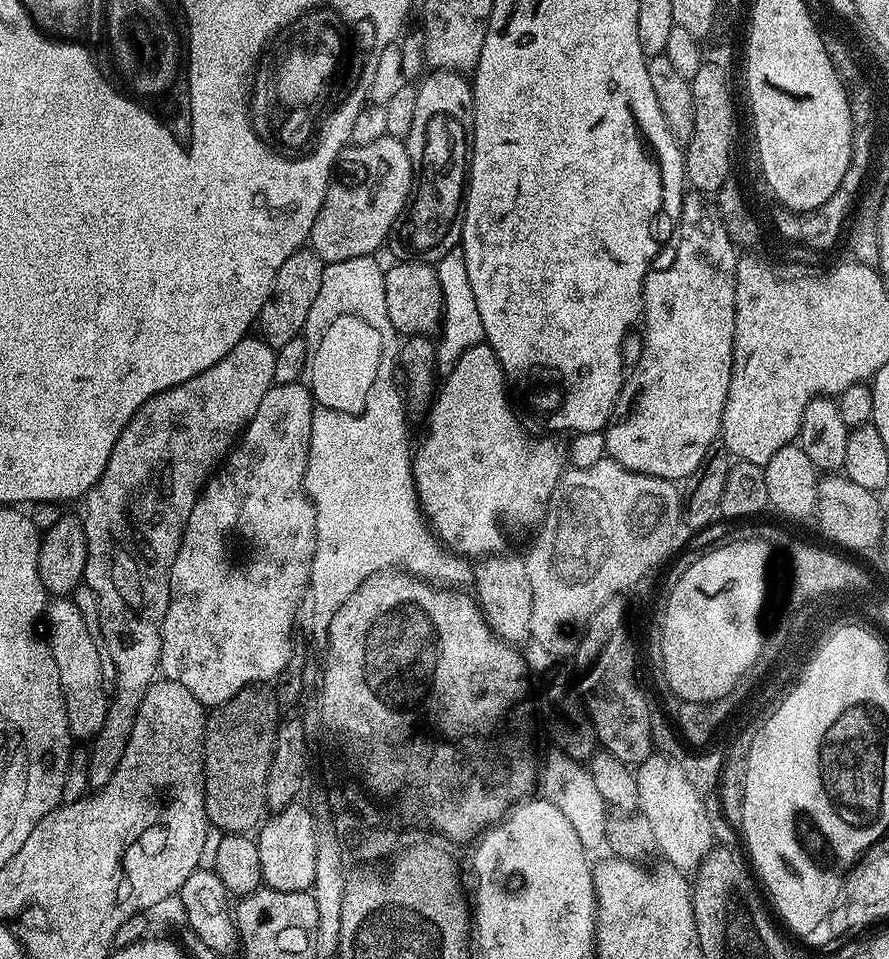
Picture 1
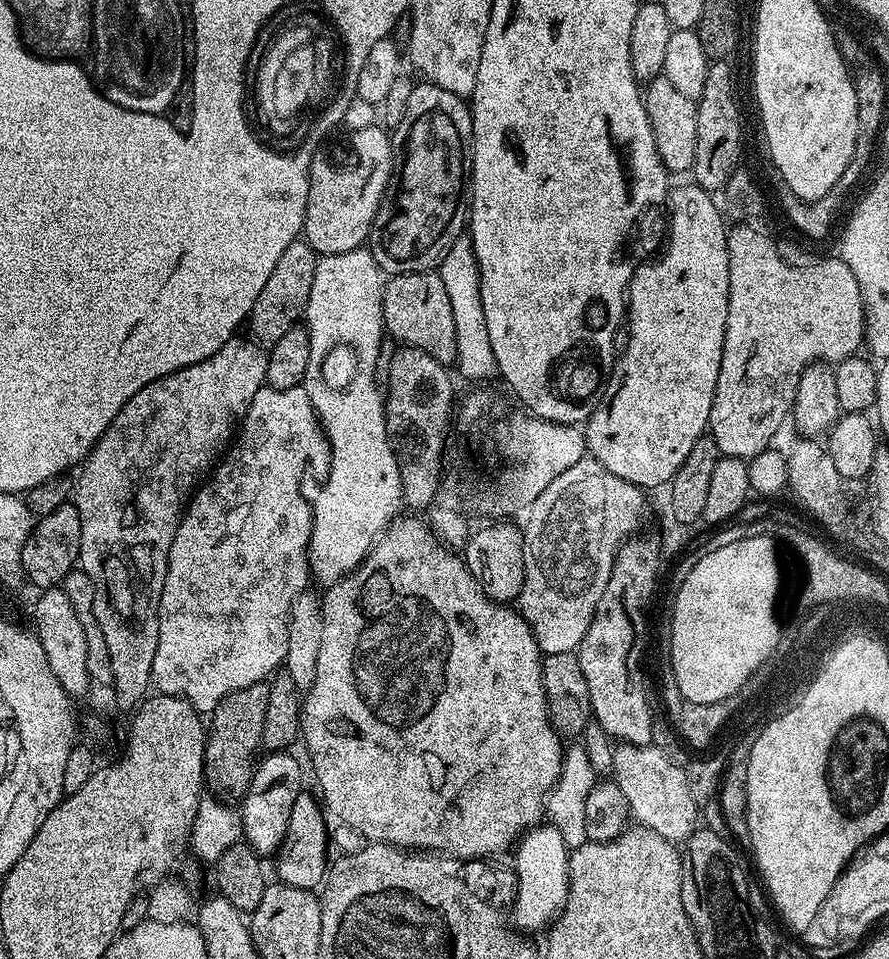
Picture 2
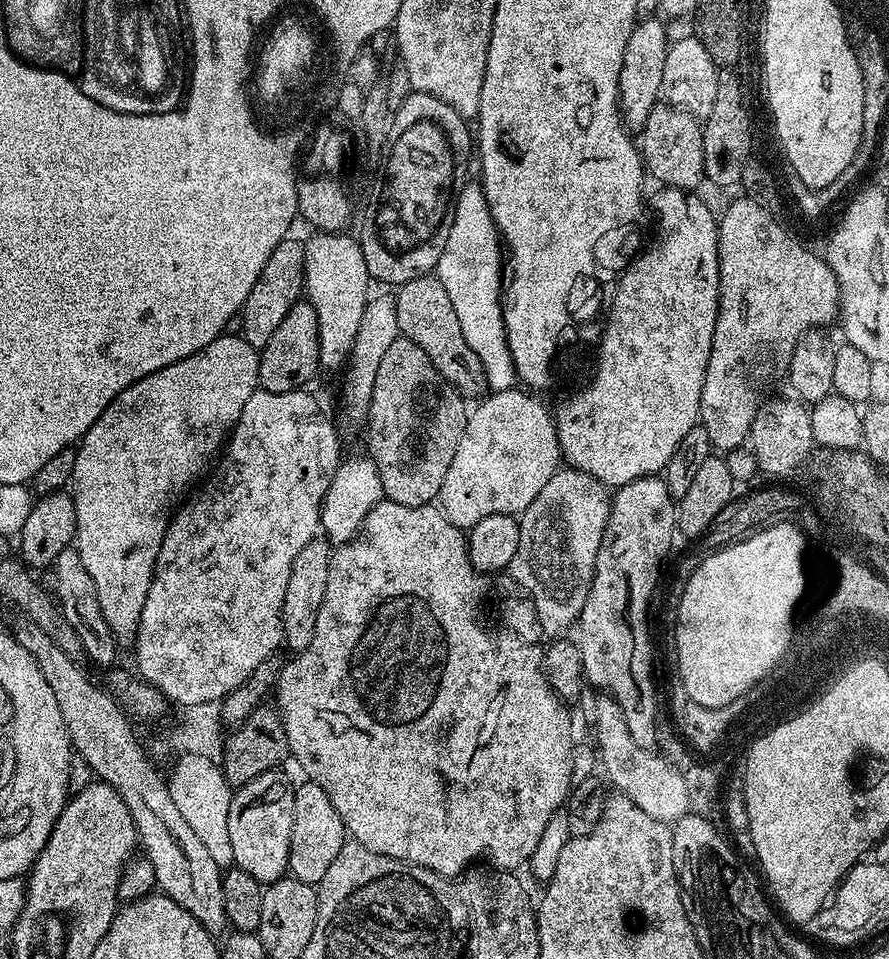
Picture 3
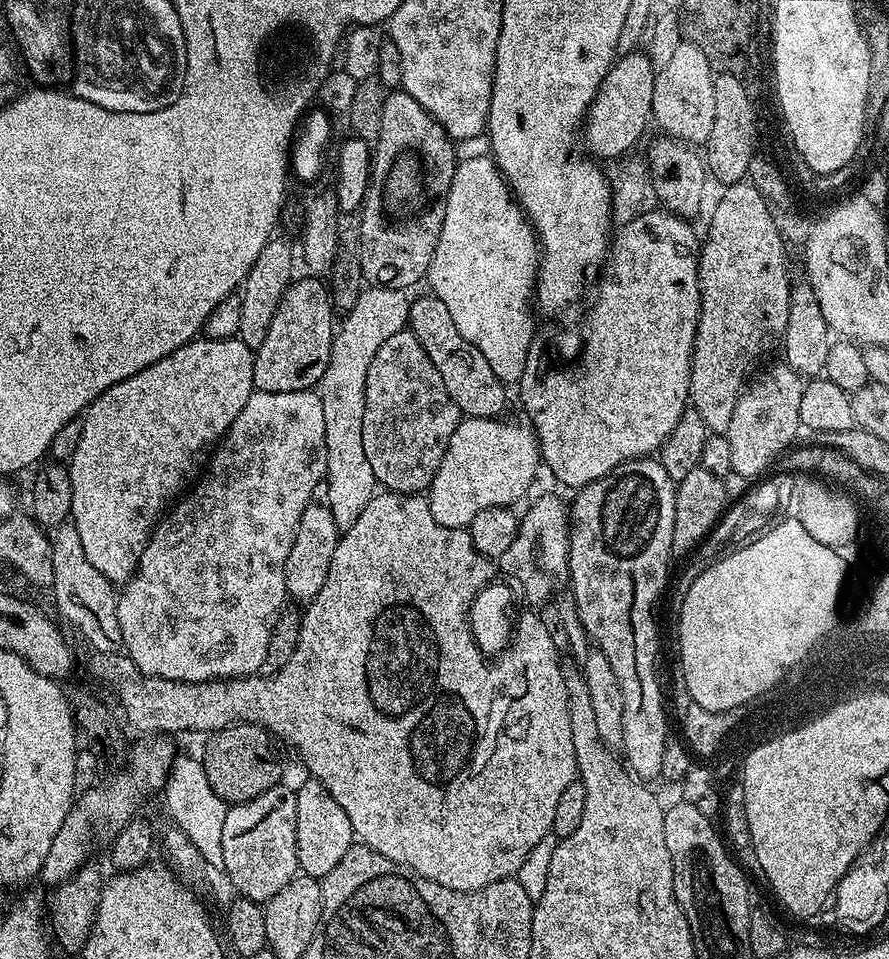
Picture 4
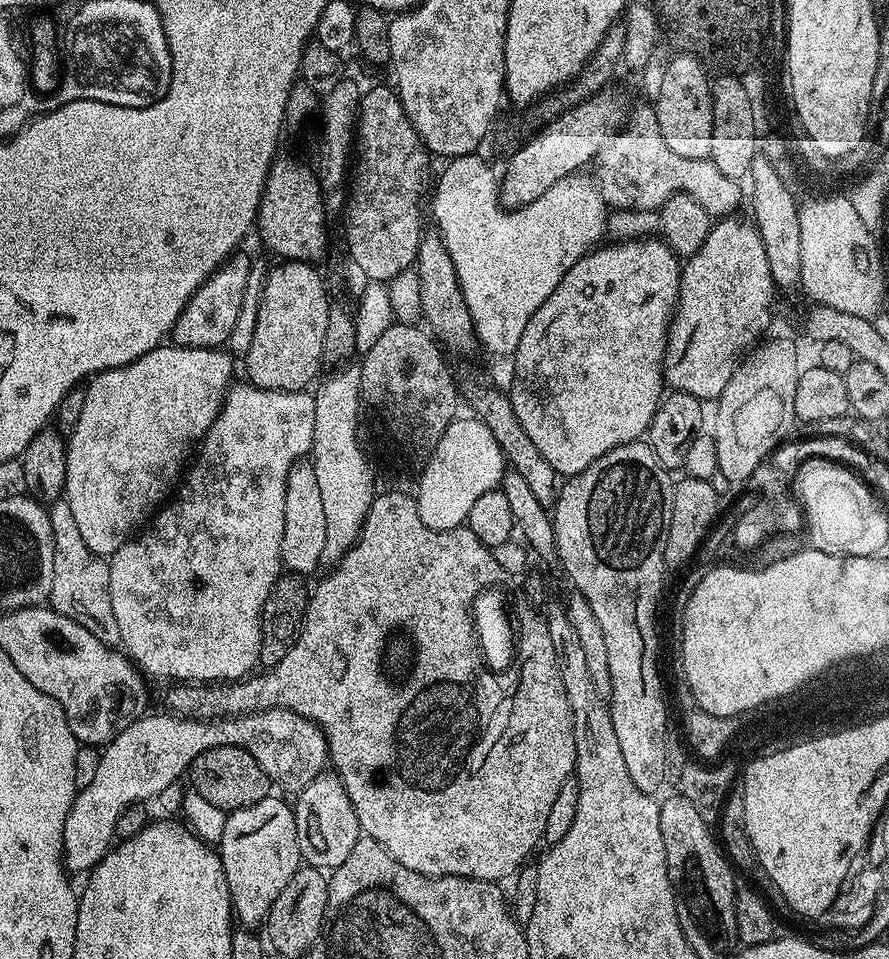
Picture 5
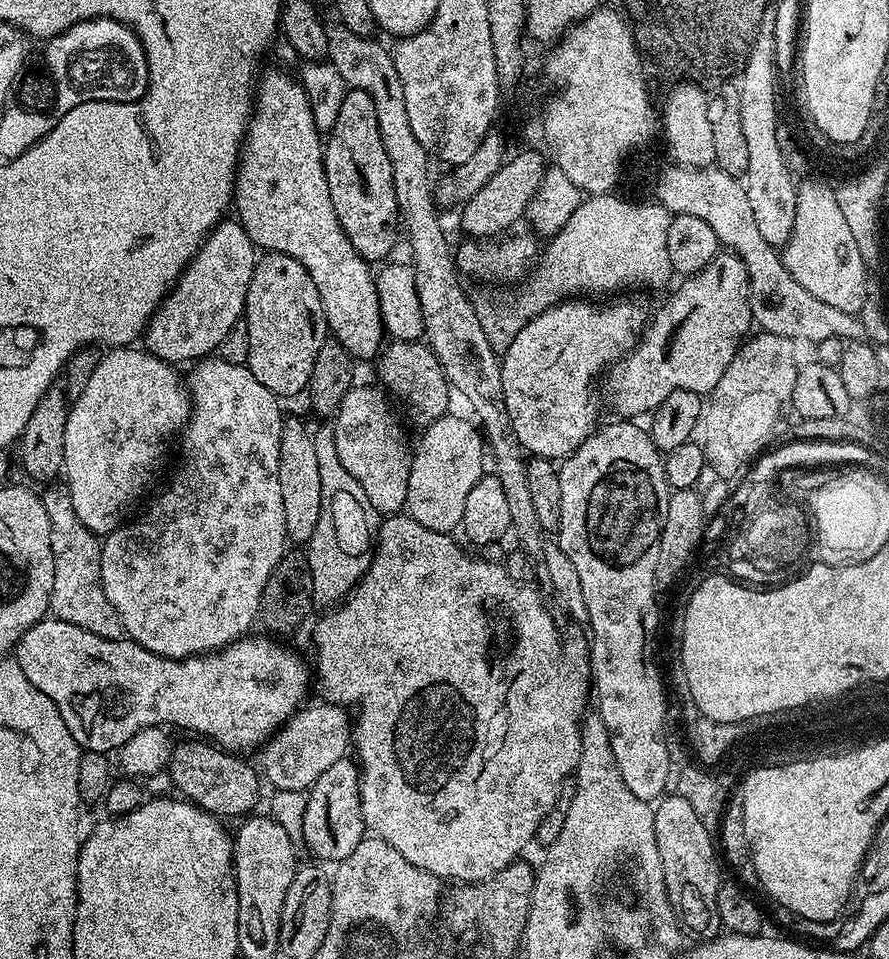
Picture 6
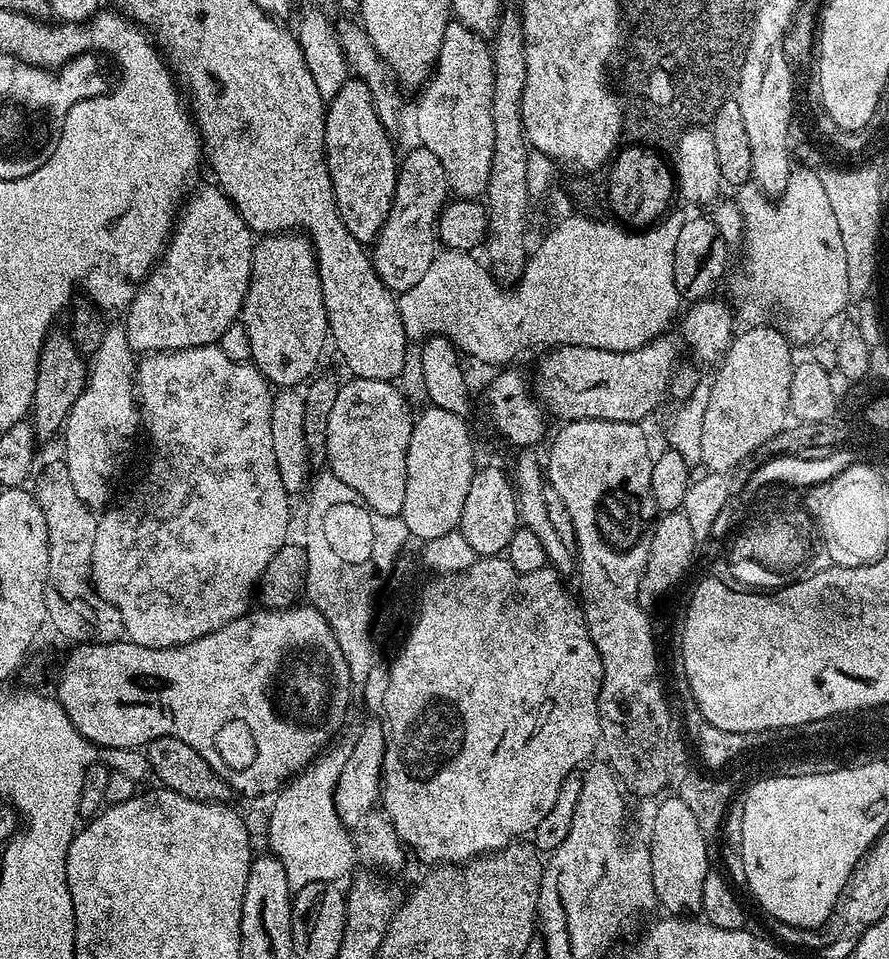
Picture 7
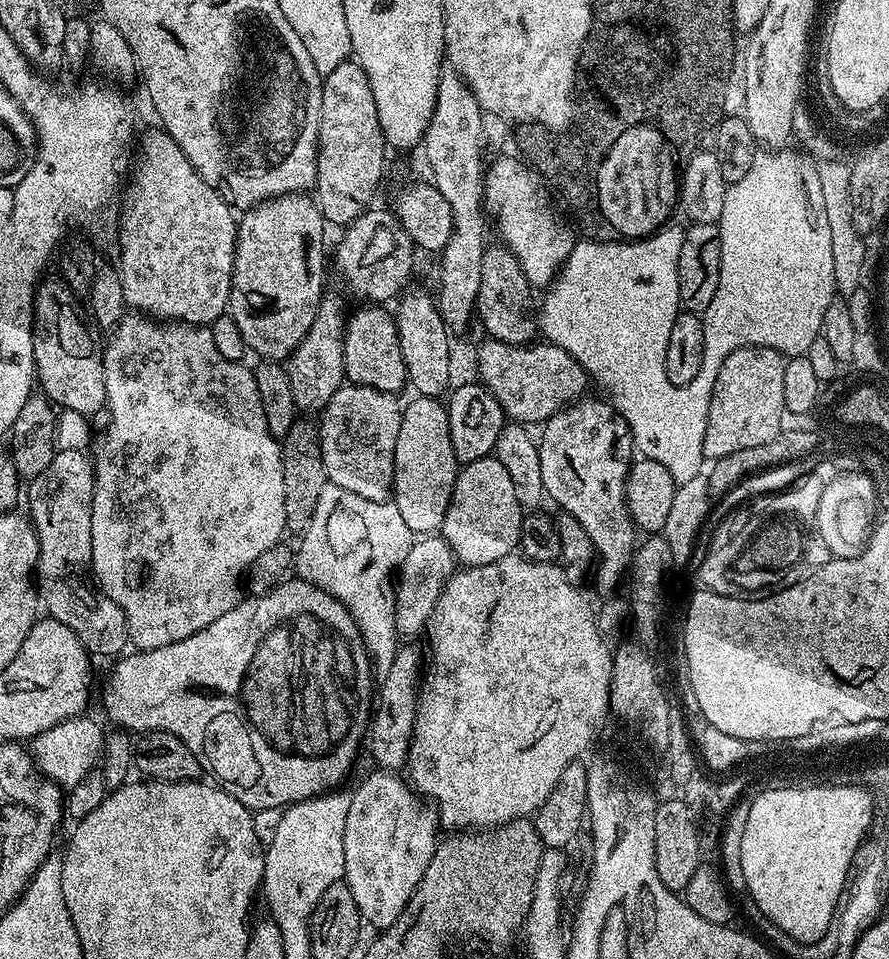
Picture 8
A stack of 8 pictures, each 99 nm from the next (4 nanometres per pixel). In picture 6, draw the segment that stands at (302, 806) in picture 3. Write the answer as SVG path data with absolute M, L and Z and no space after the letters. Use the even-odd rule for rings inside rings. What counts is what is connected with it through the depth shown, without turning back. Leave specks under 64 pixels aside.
M345 758L327 767L306 792L308 802L304 815L302 840L320 860L345 860L366 835L360 801L360 770L357 761Z

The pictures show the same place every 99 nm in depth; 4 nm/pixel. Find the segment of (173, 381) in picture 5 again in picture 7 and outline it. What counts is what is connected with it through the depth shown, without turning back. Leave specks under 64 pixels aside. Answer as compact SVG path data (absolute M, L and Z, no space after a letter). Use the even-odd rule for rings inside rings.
M109 323L102 344L91 361L88 384L78 402L74 402L62 429L63 462L70 470L78 496L93 510L103 509L113 499L112 484L108 480L115 478L124 460L128 440L135 438L136 428L138 432L142 424L134 387L137 363L124 324Z

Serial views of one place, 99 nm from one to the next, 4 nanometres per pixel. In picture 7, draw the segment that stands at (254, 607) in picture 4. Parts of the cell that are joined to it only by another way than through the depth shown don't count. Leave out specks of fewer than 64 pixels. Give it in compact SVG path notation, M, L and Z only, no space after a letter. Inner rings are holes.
M215 344L145 355L137 363L134 387L142 428L143 431L148 431L148 440L152 443L152 457L148 460L148 473L145 474L144 481L121 504L113 503L103 513L105 516L101 515L96 521L92 584L96 587L96 593L110 602L110 606L114 606L118 614L122 614L124 635L132 643L147 648L177 648L226 626L226 622L232 622L234 618L249 611L248 599L251 596L253 599L262 570L266 570L266 562L270 562L270 558L274 558L274 554L278 554L280 547L289 539L290 493L282 486L278 462L274 462L274 441L270 439L270 408L274 392L255 364L234 362L234 358L226 358L226 354L222 354L220 347Z

